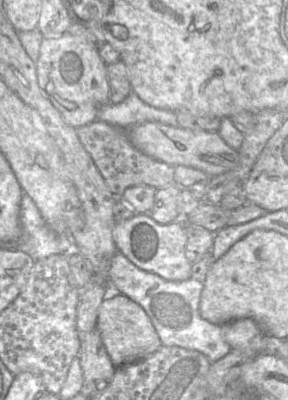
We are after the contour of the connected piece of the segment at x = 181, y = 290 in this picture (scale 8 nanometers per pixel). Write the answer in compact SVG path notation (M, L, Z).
M117 251L108 272L108 284L139 304L149 316L162 346L178 346L204 354L212 363L231 352L222 325L213 324L201 316L199 305L204 282L195 279L168 281L144 271Z

